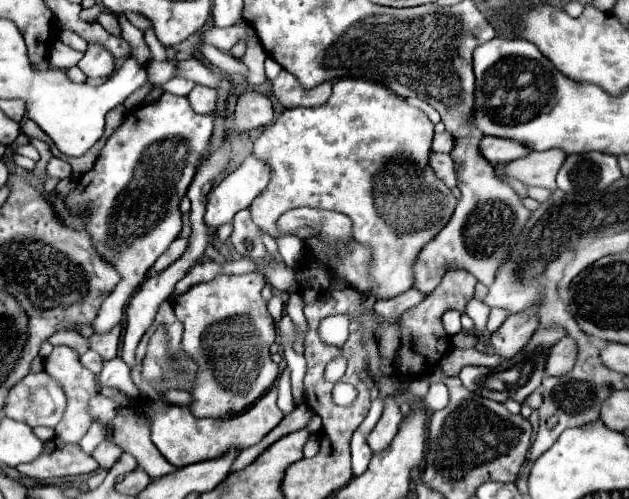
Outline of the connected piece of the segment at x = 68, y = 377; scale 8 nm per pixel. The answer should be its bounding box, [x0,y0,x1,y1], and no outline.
[44,346,98,444]

